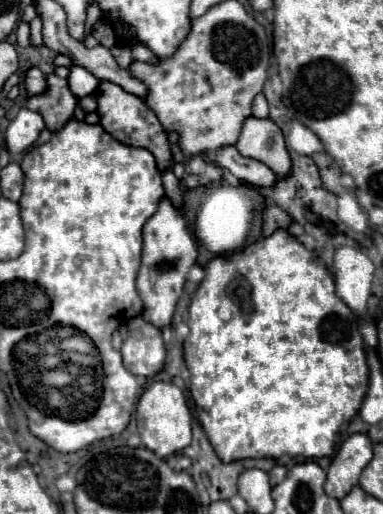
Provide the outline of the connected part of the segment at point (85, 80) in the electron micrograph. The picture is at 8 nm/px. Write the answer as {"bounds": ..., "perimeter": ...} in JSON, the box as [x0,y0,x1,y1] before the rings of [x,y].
{"bounds":[67,64,99,98],"perimeter":[[[75,64],[69,68],[67,82],[69,82],[69,88],[71,88],[73,96],[77,96],[77,98],[93,94],[97,90],[97,84],[99,84],[99,80],[91,72],[87,72],[85,68],[75,66]]]}

